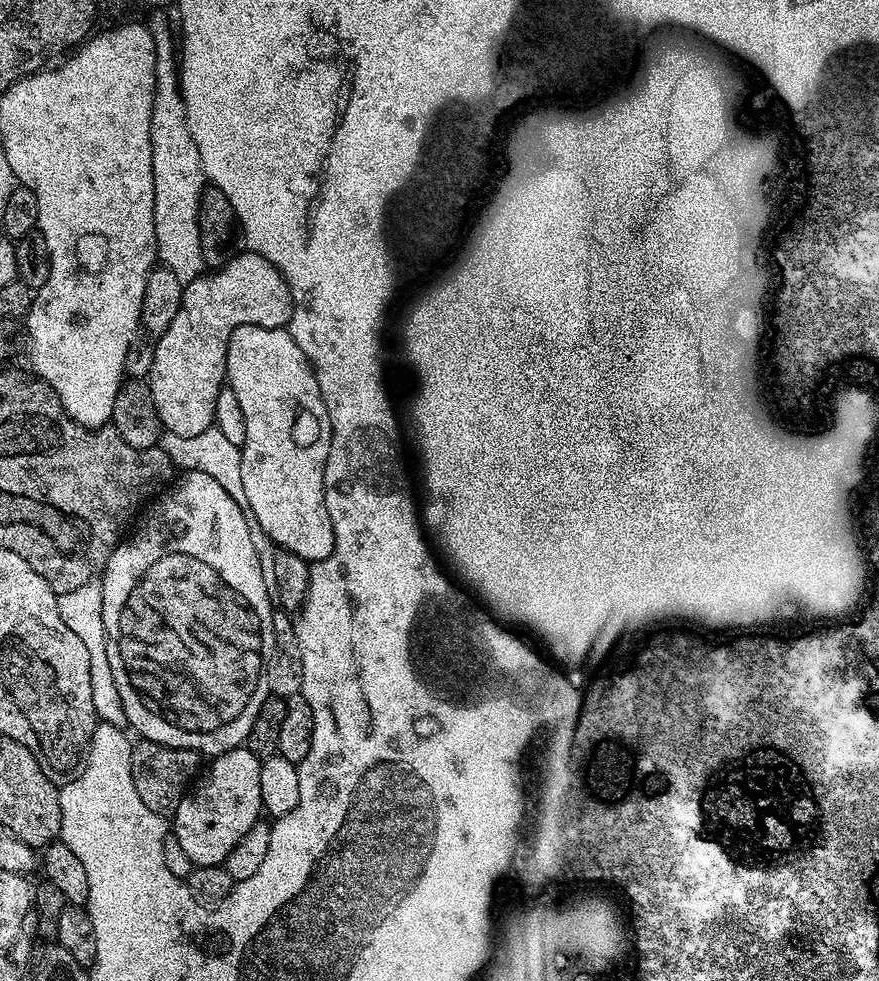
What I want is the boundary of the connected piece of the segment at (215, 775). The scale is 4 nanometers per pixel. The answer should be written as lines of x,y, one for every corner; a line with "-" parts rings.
247,746
232,748
221,756
215,757
209,763
212,765
209,766
208,773
206,773
206,768
195,787
182,798
182,802
171,817
170,832
171,835
178,838
182,851
186,854
186,858
190,858
193,866
201,868
215,864
223,865
224,859
230,854
230,850
234,850
234,846
238,846
238,842
246,835
246,830
250,830
250,826
254,826
261,819
262,789
258,787
260,762
261,757
253,754

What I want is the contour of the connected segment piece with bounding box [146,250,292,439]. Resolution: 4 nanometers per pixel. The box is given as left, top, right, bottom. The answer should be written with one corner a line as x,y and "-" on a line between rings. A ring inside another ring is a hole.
247,250
233,255
232,259
224,263
223,268
205,271
198,278
194,278
189,284
184,285
184,297
178,306
178,314
174,314
174,322
166,326
166,334
158,338
156,349
154,350
154,366
150,366
150,374
146,377
150,386
150,394
154,394
154,406
158,406
158,418
160,419
163,431
180,434
182,438
194,438
195,435
202,434
216,423
214,418
214,402
218,402
218,394
226,386
226,350
230,342
230,334
243,324
265,324
267,328
283,328
292,318
292,295
288,289
288,284
284,280
284,275
277,270
266,258
262,258
256,252

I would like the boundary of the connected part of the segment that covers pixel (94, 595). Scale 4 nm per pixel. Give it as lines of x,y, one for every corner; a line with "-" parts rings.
99,581
84,583
77,590
59,593
58,614
62,614
62,622
82,638
86,650
90,654
90,694
94,698
94,710
97,721
113,724
115,728
124,728
128,723
122,710
122,698
118,698
118,686
114,683
114,672
110,670
110,651
106,626
102,622
102,588

